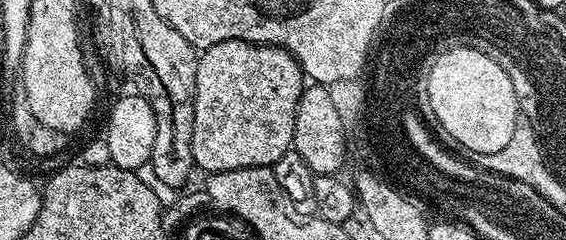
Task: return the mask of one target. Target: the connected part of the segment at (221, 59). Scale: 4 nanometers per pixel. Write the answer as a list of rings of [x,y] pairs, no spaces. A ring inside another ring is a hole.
[[[226,40],[202,49],[195,83],[195,121],[191,143],[195,168],[203,174],[210,174],[274,166],[281,154],[292,151],[295,115],[304,87],[303,67],[284,48],[275,48],[271,44],[250,44],[244,40]]]

